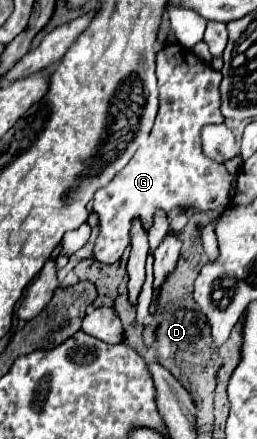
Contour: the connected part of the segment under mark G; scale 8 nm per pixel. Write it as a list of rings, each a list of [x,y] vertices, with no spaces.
[[[167,42],[157,52],[157,78],[159,78],[159,114],[155,120],[155,126],[143,146],[135,152],[135,156],[129,160],[129,164],[117,172],[117,180],[113,180],[95,192],[93,198],[93,210],[99,216],[99,236],[93,246],[93,260],[113,264],[119,262],[125,248],[131,244],[131,224],[133,220],[141,220],[143,230],[149,230],[153,226],[153,218],[159,210],[169,214],[171,210],[219,210],[231,204],[233,200],[233,182],[235,178],[225,170],[223,164],[213,162],[201,152],[201,128],[207,124],[223,124],[225,118],[219,110],[219,84],[221,74],[215,72],[207,62],[203,62],[191,48],[185,48],[177,42]]]

